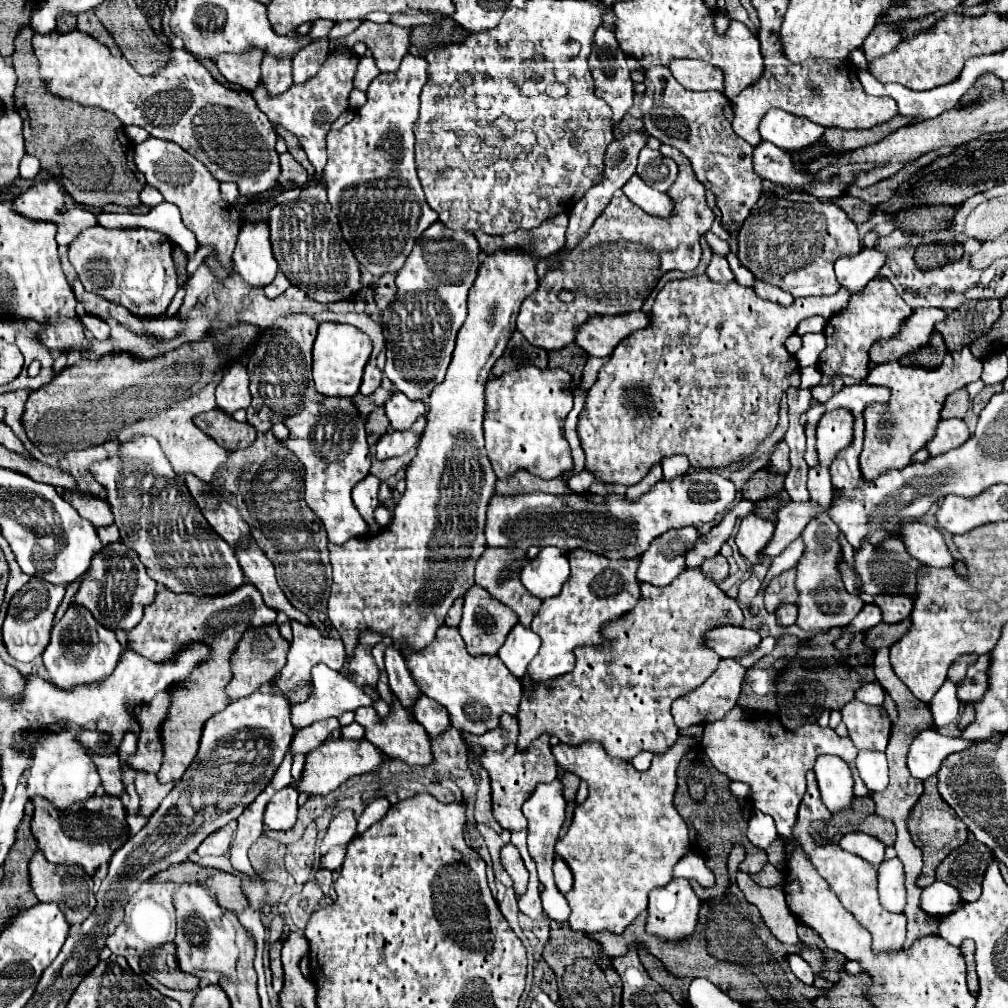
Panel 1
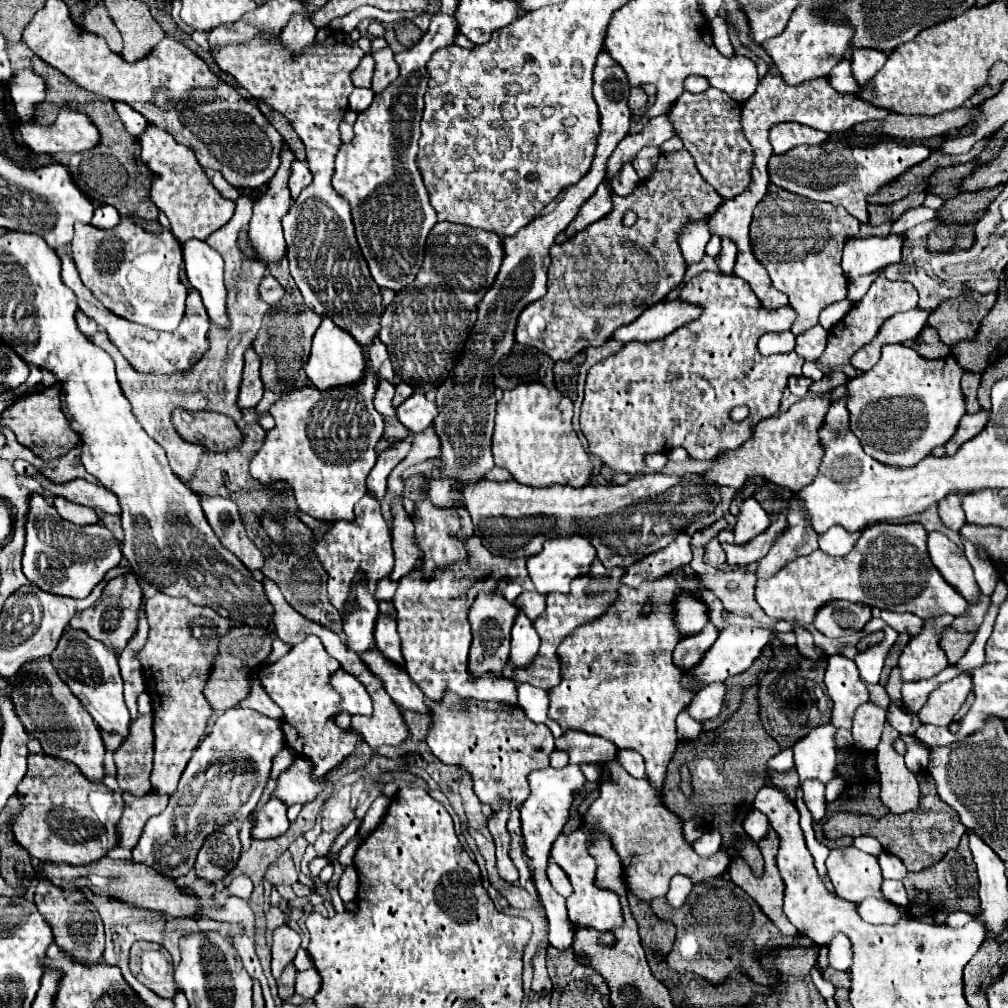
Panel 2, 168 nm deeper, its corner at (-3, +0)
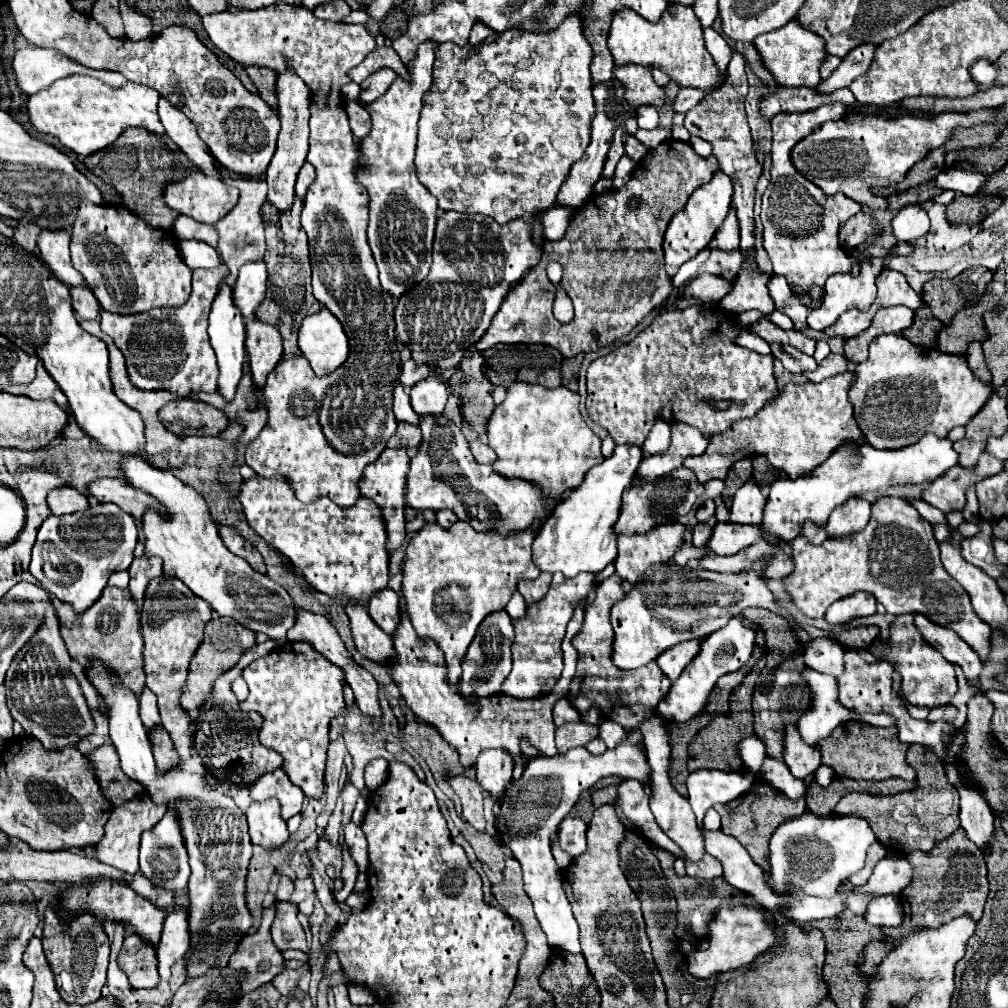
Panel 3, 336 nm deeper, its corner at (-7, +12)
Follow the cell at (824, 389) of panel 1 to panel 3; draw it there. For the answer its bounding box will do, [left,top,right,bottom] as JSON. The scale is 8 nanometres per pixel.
[805,354,847,382]

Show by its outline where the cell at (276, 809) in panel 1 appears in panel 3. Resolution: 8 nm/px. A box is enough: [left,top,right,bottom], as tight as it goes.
[245,800,289,848]

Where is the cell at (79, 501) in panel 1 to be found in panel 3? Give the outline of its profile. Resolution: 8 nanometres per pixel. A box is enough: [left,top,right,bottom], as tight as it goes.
[47,486,89,514]

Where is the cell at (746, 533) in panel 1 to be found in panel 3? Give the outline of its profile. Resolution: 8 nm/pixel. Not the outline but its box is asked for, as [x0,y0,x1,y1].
[731,480,767,524]

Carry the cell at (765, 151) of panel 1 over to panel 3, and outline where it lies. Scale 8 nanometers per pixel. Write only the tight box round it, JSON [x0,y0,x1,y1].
[791,108,995,210]

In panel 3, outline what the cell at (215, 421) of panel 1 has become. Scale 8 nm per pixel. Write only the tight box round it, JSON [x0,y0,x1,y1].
[159,398,229,436]

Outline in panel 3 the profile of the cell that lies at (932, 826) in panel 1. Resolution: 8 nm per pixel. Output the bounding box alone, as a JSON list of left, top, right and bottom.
[835,744,959,854]

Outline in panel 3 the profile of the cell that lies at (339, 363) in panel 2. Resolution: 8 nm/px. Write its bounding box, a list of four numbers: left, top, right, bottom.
[299,308,349,376]

